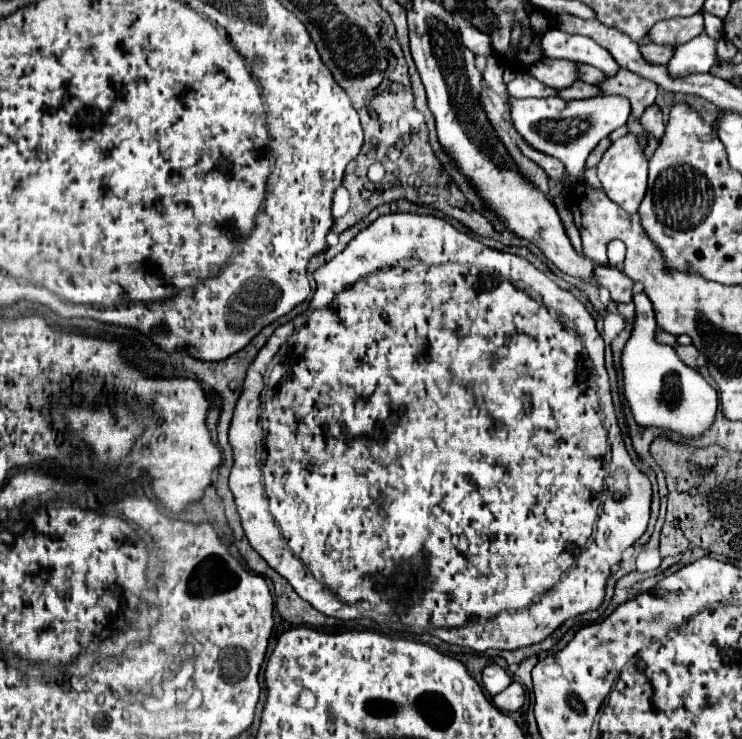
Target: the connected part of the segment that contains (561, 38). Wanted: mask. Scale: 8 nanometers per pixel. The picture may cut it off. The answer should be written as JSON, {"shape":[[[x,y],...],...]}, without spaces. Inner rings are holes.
{"shape":[[[554,28],[544,34],[542,48],[544,48],[546,56],[586,62],[586,64],[600,68],[602,72],[606,72],[610,76],[620,70],[618,64],[612,60],[612,56],[598,42],[594,42],[588,36],[578,36],[578,34],[570,36],[570,34]]]}

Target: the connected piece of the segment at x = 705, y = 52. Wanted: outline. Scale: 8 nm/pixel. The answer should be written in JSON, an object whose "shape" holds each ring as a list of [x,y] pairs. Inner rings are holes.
{"shape":[[[700,34],[698,38],[676,48],[674,58],[668,62],[668,72],[672,76],[710,72],[716,60],[716,40],[708,34]]]}

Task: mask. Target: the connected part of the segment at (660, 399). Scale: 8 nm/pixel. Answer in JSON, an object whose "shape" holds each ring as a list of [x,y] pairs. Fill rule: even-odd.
{"shape":[[[644,290],[634,292],[634,304],[636,304],[636,324],[622,352],[624,390],[626,386],[634,386],[634,390],[638,390],[638,392],[624,392],[632,408],[632,414],[640,426],[662,426],[686,438],[700,436],[704,430],[708,430],[708,426],[716,418],[718,410],[716,390],[698,374],[698,370],[686,366],[672,348],[656,344],[654,310]]]}

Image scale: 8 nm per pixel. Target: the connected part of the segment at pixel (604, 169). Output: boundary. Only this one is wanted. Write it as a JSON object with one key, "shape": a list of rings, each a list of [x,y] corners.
{"shape":[[[628,134],[622,140],[612,142],[612,146],[604,152],[602,160],[596,166],[598,178],[602,182],[602,188],[606,196],[616,202],[626,212],[638,212],[638,206],[646,194],[646,180],[648,180],[648,158],[644,156],[644,146],[640,146],[638,138]]]}

